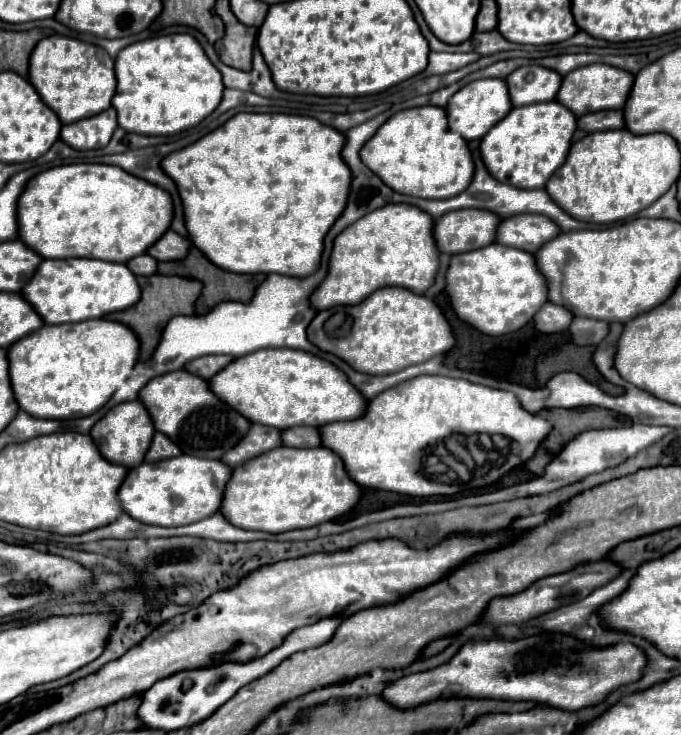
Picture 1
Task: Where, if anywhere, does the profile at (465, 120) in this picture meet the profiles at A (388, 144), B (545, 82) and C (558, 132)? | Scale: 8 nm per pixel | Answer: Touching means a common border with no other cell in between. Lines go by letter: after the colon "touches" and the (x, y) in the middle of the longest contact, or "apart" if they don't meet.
A: touches (449, 127)
B: touches (509, 93)
C: touches (496, 124)

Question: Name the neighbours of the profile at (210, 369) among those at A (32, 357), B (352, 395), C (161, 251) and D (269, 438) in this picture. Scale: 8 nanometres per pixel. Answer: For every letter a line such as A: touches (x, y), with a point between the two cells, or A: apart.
A: apart
B: touches (221, 369)
C: apart
D: apart

